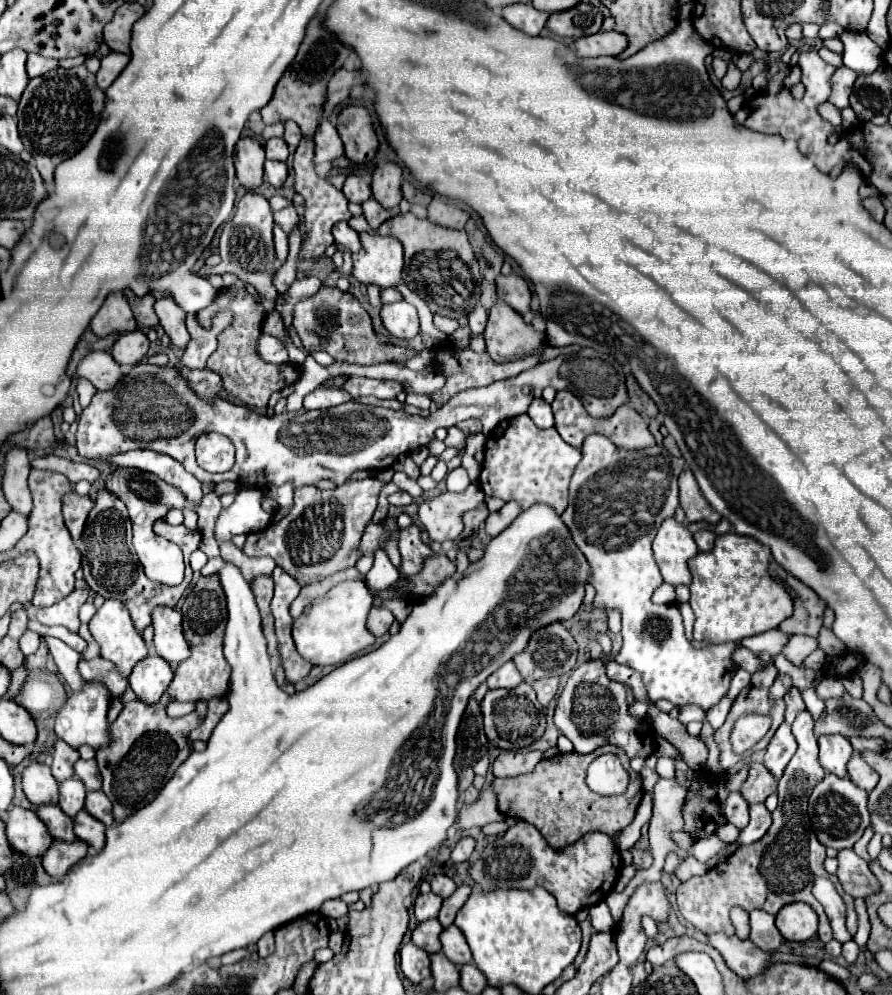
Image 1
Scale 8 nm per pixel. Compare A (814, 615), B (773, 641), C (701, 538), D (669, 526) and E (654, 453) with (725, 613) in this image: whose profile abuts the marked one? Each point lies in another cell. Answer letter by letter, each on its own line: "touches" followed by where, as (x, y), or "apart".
A: touches (785, 588)
B: touches (758, 633)
C: touches (712, 548)
D: touches (689, 569)
E: touches (722, 642)

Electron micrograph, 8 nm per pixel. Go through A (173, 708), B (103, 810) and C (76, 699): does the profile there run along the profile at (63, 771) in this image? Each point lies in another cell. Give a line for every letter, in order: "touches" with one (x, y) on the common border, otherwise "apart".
A: apart
B: apart
C: touches (67, 743)

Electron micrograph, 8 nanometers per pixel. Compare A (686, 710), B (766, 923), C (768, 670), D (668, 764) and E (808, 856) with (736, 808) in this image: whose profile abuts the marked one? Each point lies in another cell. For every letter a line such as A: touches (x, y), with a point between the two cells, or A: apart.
A: apart
B: apart
C: apart
D: apart
E: apart

